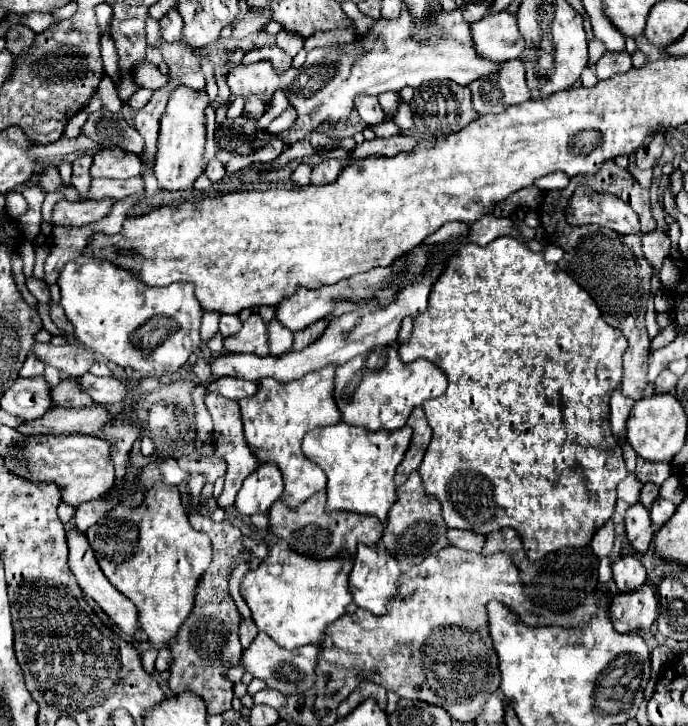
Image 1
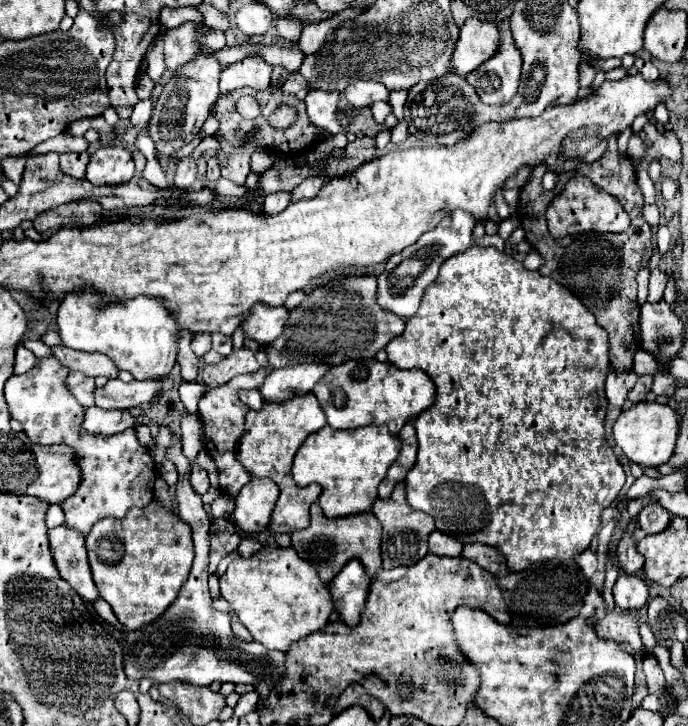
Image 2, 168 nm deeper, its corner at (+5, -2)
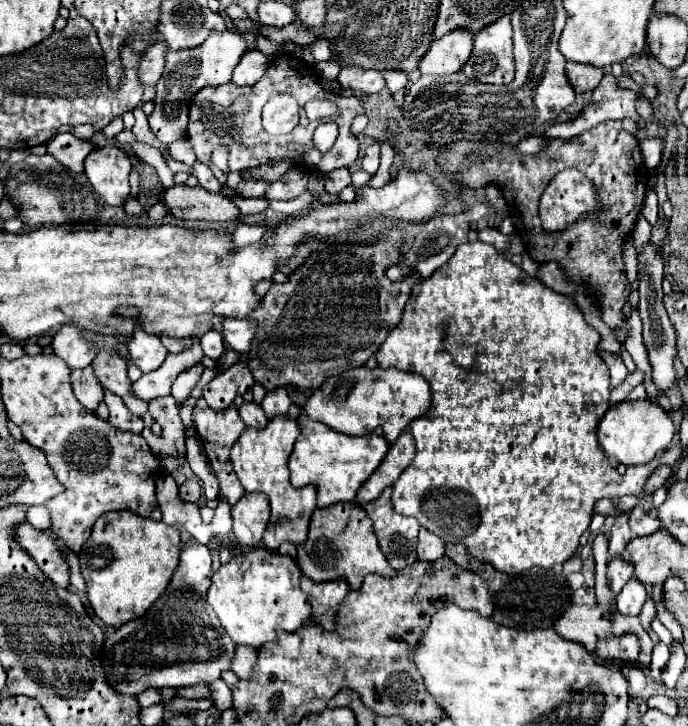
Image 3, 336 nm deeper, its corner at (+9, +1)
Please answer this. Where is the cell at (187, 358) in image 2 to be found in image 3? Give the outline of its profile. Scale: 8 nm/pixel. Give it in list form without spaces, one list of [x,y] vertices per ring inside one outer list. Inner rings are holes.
[[[162,335],[160,339],[162,339],[162,345],[168,349],[168,353],[180,353],[188,347],[186,339],[174,339],[174,337],[166,337],[166,335]]]

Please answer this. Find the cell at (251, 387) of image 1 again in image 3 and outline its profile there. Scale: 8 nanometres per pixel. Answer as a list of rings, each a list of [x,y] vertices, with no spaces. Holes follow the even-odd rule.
[[[244,401],[240,405],[240,417],[246,425],[262,429],[268,423],[268,417],[264,415],[264,409],[256,401]]]

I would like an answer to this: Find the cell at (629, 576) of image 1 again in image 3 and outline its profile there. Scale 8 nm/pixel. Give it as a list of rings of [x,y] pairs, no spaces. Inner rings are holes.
[[[632,577],[624,589],[620,591],[620,595],[616,597],[616,607],[618,607],[618,613],[622,615],[640,615],[642,611],[642,605],[646,601],[648,593],[646,593],[646,587],[636,579]]]

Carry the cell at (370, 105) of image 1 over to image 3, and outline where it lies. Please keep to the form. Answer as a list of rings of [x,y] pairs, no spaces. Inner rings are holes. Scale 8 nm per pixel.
[[[346,67],[338,75],[338,83],[342,89],[352,89],[360,93],[380,93],[386,87],[386,81],[380,71],[364,71],[360,67]]]

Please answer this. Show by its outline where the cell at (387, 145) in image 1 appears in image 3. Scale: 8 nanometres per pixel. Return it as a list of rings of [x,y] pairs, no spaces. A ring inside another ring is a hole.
[[[244,179],[236,185],[236,193],[242,197],[264,197],[266,189],[270,187],[270,181],[264,179]]]

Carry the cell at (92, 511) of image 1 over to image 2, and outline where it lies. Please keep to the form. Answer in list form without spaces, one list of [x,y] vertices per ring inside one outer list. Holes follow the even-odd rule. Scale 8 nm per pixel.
[[[48,356],[38,360],[34,368],[26,374],[10,376],[4,394],[10,408],[10,416],[22,424],[24,434],[32,442],[66,444],[72,448],[72,456],[76,456],[76,462],[80,464],[82,484],[60,506],[66,514],[66,526],[88,536],[88,530],[92,530],[92,526],[102,518],[122,518],[132,506],[146,508],[154,498],[152,488],[158,472],[154,470],[154,458],[150,458],[148,448],[138,442],[136,432],[132,428],[114,436],[84,432],[84,408],[66,388],[68,374],[70,370],[64,368],[60,360]]]

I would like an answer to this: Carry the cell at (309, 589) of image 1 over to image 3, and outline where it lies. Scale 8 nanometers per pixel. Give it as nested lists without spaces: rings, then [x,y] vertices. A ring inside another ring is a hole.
[[[252,547],[246,549],[242,557],[232,557],[226,565],[222,565],[212,575],[212,585],[208,589],[208,603],[216,611],[220,623],[224,625],[226,633],[232,637],[232,641],[262,647],[268,641],[276,641],[278,633],[292,633],[306,625],[312,619],[312,603],[310,597],[300,589],[300,569],[296,561],[290,555],[280,555],[278,551],[270,551],[266,547]]]

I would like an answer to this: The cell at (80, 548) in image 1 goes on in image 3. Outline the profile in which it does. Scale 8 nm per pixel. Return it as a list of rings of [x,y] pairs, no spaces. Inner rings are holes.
[[[30,523],[20,525],[16,537],[20,545],[32,553],[32,559],[40,565],[46,577],[50,577],[58,587],[70,585],[70,565],[66,561],[66,551],[56,543],[56,539],[52,539],[46,531],[32,527]]]

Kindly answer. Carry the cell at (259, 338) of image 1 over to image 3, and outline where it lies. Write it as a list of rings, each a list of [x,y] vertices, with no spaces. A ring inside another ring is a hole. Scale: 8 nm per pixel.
[[[234,363],[202,389],[202,397],[212,409],[226,409],[226,405],[232,405],[238,393],[250,391],[252,385],[254,385],[254,377],[248,365]]]

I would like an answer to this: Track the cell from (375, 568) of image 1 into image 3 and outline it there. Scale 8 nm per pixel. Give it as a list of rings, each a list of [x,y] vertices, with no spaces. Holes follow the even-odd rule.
[[[302,577],[302,589],[312,597],[314,619],[328,631],[336,631],[336,613],[342,599],[348,595],[350,587],[346,579],[334,579],[326,583],[314,583]]]

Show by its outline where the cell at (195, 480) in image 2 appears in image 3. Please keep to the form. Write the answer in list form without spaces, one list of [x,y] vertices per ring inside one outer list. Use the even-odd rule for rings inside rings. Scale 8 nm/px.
[[[188,479],[188,481],[184,481],[184,483],[180,485],[180,497],[182,497],[184,501],[198,503],[200,495],[202,495],[202,485],[200,485],[198,479]]]

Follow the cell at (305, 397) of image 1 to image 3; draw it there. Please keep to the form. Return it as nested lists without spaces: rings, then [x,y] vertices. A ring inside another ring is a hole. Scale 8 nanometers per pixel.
[[[288,413],[276,415],[268,421],[264,429],[246,427],[236,445],[230,451],[230,461],[234,465],[234,471],[246,491],[262,491],[270,499],[272,515],[268,521],[268,527],[264,531],[262,543],[270,551],[276,551],[284,541],[290,543],[304,543],[308,535],[310,515],[316,507],[316,487],[308,485],[302,489],[294,489],[290,485],[290,471],[288,471],[288,457],[292,453],[292,447],[296,443],[296,437],[300,433],[298,419],[292,419]]]

